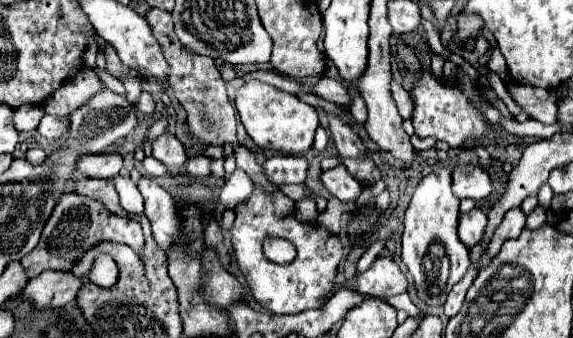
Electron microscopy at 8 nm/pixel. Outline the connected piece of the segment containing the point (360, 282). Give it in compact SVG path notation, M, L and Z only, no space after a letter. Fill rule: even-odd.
M377 258L367 272L353 276L341 286L375 298L389 298L405 292L407 280L393 258Z

